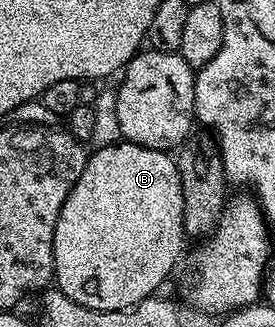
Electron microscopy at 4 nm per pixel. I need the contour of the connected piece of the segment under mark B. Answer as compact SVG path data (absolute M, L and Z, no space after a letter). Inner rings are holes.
M112 142L110 146L97 146L96 149L86 157L85 167L75 180L75 188L67 196L63 208L59 212L59 220L55 224L55 240L53 241L53 276L56 289L62 290L75 304L83 304L87 308L96 310L114 310L115 308L131 308L131 304L139 304L139 300L151 298L156 295L158 288L164 282L170 281L169 273L181 254L181 245L187 242L185 232L185 213L183 212L183 188L179 180L177 164L172 153L164 150L152 150L143 148L134 142Z

